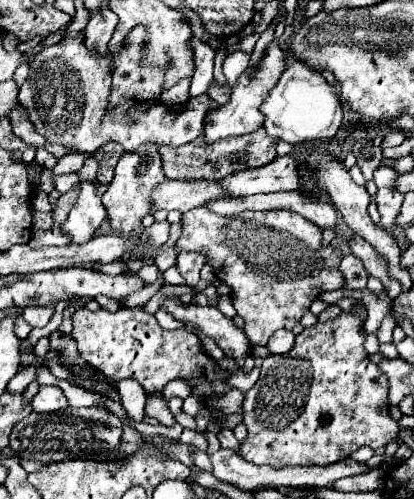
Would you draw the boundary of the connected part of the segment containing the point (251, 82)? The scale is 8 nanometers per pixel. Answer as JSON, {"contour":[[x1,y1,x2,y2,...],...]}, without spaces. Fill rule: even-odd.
{"contour":[[273,41,267,47,267,53,265,53,263,61,259,65,259,71,251,77,247,73,243,73,237,79,237,85,233,87,231,99,225,105,221,105,219,109,209,109,209,113,205,113,205,121,203,121,205,143,213,145,221,139,227,139,227,137,233,137,233,135,245,135,245,133,253,133,253,131,261,129,263,123,265,123,265,115,259,111,261,101,265,101,265,97,269,95,269,89,273,89,281,71,283,71,283,51,281,51,279,43]]}

